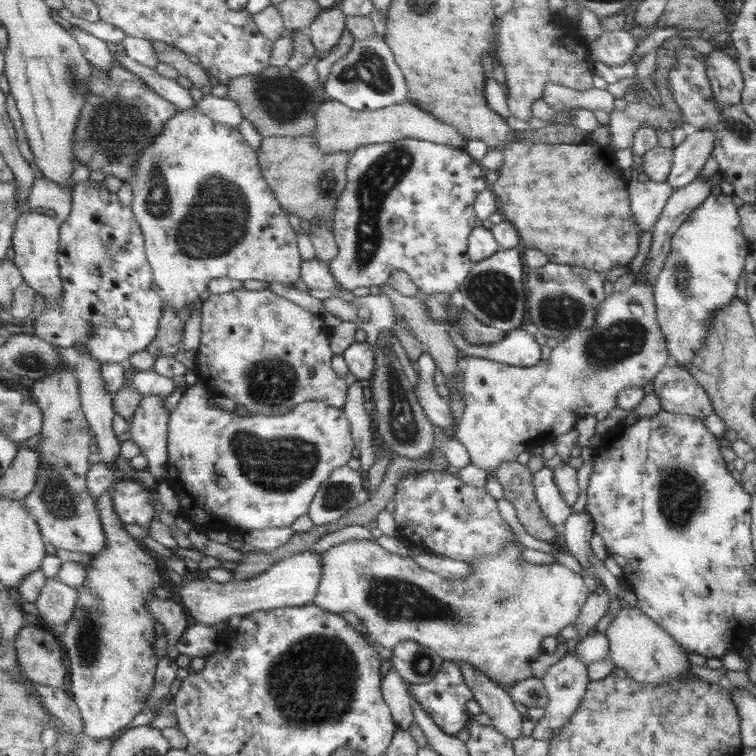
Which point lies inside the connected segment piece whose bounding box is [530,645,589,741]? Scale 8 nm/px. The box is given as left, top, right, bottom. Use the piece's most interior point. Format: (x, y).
(564, 682)

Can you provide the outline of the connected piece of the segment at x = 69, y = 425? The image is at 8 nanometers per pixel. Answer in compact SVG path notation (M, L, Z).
M61 371L36 380L32 385L31 394L44 412L44 427L41 442L37 445L37 450L42 454L40 476L37 477L36 488L26 496L25 508L40 526L41 536L45 538L45 542L51 544L53 548L91 556L99 555L101 551L105 551L105 529L101 524L98 500L88 486L88 473L92 466L89 464L91 456L89 448L94 436L82 408L80 384L71 371Z

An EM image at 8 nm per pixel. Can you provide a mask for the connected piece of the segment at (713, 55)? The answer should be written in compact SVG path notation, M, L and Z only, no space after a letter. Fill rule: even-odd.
M713 49L705 56L705 76L709 81L712 97L718 107L740 104L740 94L743 88L739 68L734 58L728 56L726 49Z

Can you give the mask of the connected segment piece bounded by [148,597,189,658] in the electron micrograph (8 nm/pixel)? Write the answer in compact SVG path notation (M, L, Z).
M153 597L149 602L149 609L157 617L157 621L164 626L167 638L167 655L171 658L177 658L180 652L176 647L182 639L182 634L189 626L189 613L183 609L181 603L174 602L173 599L161 599Z

